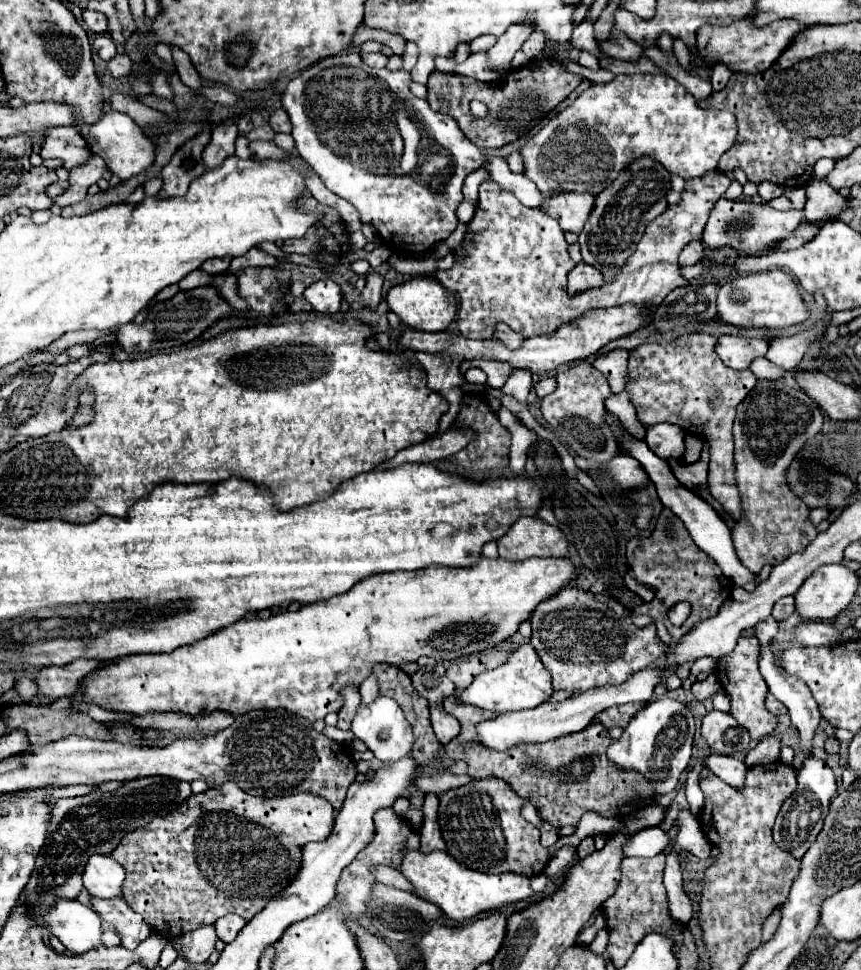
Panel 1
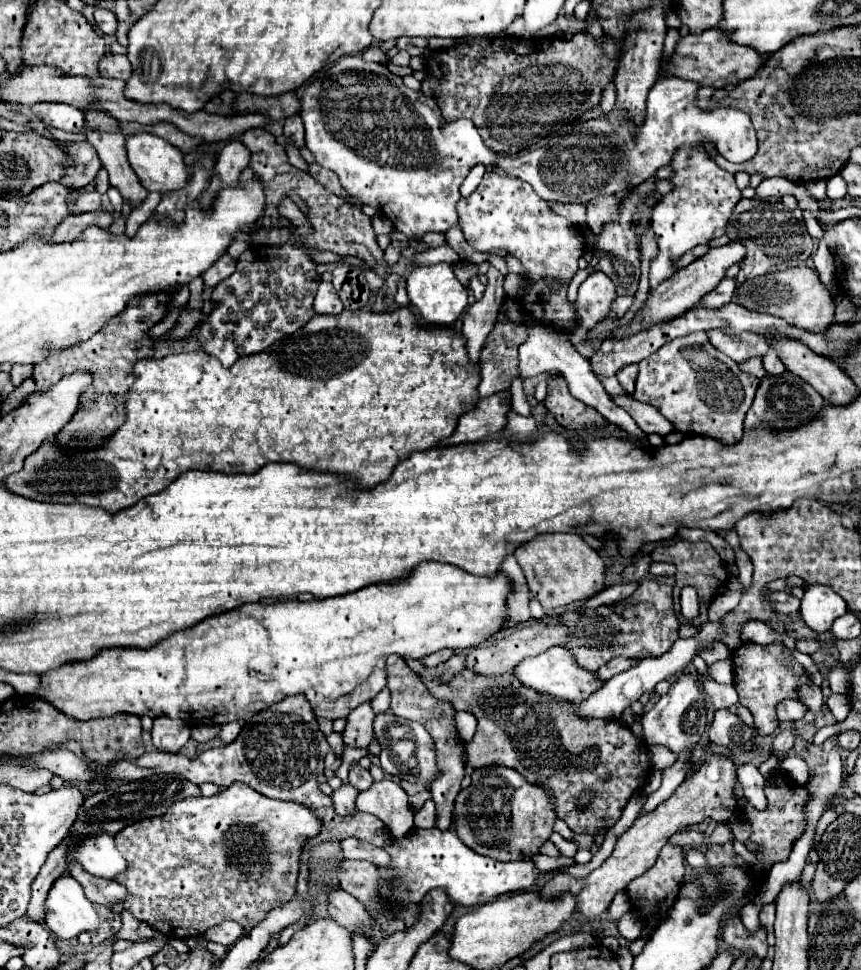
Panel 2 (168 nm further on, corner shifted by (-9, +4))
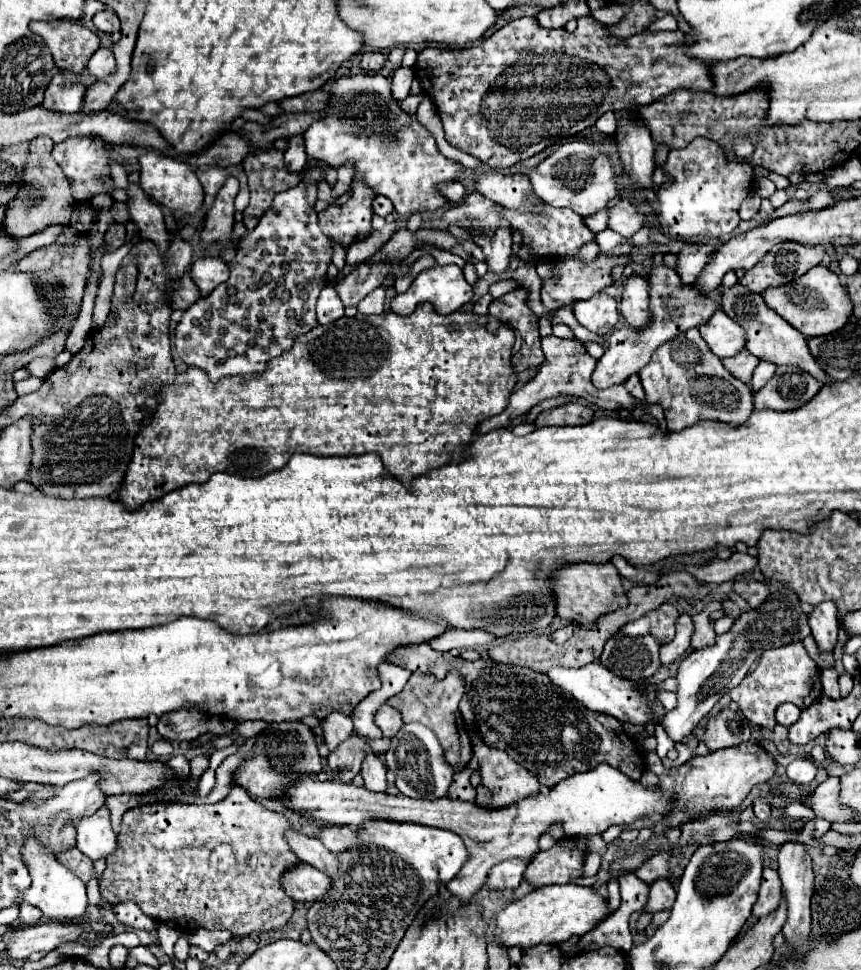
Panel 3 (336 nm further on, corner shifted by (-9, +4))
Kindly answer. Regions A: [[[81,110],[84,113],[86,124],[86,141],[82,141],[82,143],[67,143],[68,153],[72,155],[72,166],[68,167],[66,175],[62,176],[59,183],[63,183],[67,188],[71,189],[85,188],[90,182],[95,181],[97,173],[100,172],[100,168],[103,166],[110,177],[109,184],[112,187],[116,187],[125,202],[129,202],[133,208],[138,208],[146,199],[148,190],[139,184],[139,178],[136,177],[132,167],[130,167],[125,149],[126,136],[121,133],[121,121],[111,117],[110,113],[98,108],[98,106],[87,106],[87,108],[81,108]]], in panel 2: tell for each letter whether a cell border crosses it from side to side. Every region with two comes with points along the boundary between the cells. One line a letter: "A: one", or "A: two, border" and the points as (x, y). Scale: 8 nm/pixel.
A: two, border (87, 140), (96, 153), (103, 165)

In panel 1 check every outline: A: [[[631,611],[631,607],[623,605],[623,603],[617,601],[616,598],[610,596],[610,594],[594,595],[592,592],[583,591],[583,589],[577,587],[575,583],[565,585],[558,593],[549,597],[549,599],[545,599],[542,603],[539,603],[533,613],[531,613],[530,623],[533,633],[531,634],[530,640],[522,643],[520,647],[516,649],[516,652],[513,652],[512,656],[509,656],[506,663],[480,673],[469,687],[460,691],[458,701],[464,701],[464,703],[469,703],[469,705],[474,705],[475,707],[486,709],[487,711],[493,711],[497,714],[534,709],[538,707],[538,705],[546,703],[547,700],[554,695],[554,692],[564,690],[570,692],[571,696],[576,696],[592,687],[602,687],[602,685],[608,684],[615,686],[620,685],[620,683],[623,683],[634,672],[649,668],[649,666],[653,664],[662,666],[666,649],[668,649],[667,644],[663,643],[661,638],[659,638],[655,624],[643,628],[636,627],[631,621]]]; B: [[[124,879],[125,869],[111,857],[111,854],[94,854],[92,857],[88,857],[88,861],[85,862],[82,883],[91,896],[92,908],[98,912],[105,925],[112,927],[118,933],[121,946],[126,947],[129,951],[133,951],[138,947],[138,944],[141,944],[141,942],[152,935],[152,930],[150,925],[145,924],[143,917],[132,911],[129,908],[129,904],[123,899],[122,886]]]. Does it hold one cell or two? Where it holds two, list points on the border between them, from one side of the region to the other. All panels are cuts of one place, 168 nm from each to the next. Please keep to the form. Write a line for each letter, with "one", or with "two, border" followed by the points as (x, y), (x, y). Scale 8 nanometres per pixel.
A: two, border (528, 641), (548, 671), (554, 691)
B: two, border (91, 896), (99, 896), (101, 898), (121, 896)

